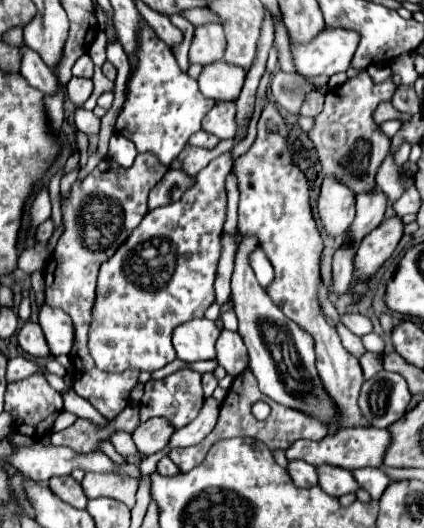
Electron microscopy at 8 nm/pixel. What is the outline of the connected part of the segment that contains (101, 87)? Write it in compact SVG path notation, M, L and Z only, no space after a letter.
M94 71L94 93L96 93L96 99L102 95L102 93L114 93L114 81L106 79L102 71Z

